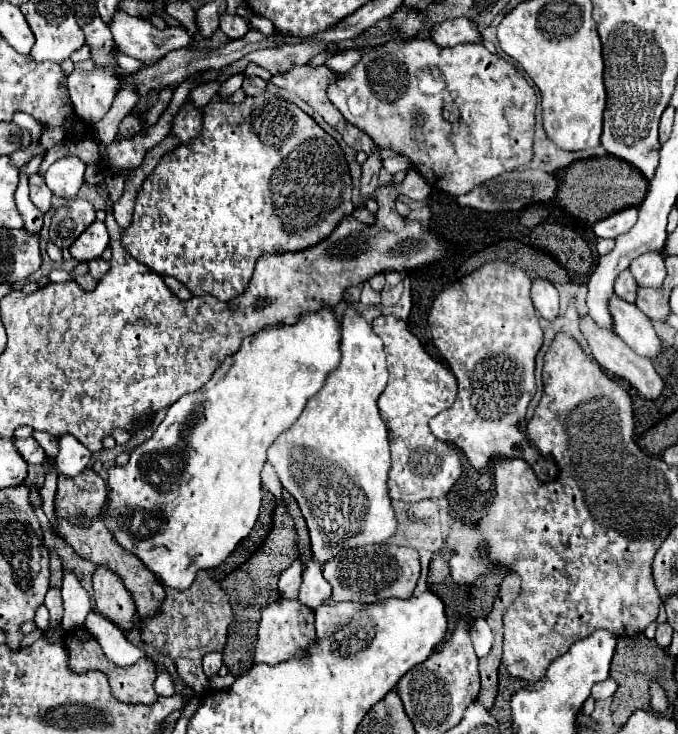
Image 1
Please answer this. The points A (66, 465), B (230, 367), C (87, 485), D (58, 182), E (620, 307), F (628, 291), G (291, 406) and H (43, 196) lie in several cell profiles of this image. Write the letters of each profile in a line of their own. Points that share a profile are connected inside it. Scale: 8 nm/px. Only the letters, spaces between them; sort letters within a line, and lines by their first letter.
A
B G
C
D
E
F
H

